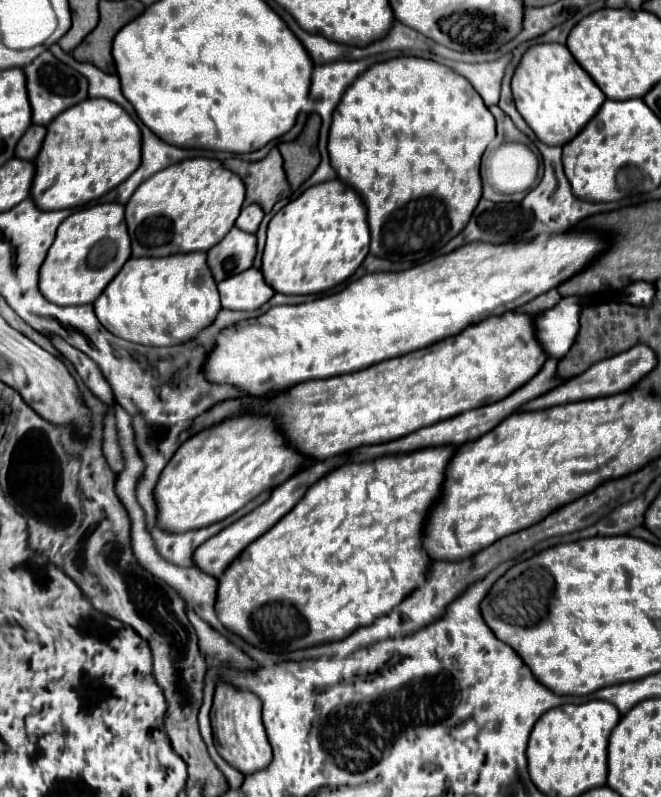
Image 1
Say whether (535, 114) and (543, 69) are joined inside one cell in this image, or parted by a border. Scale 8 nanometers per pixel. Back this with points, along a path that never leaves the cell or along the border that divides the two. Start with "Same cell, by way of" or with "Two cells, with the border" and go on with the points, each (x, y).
Same cell, by way of (538, 92)

